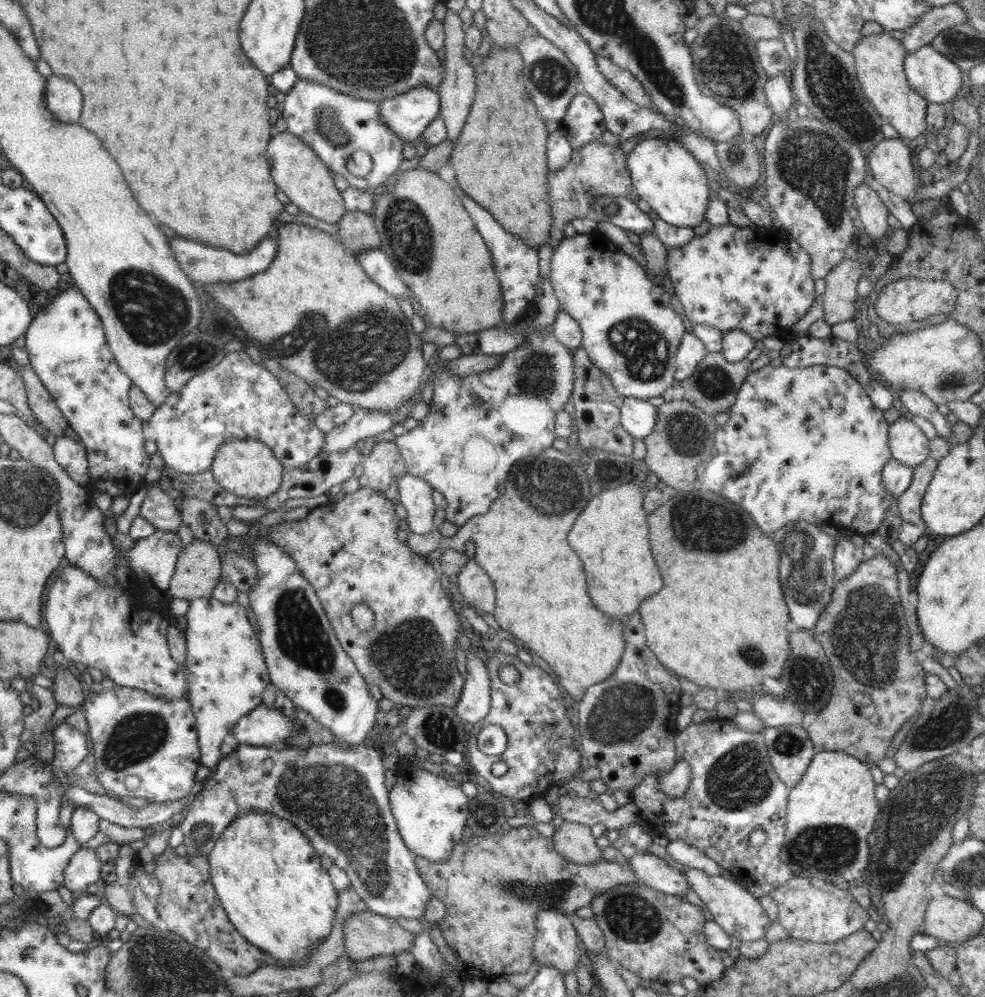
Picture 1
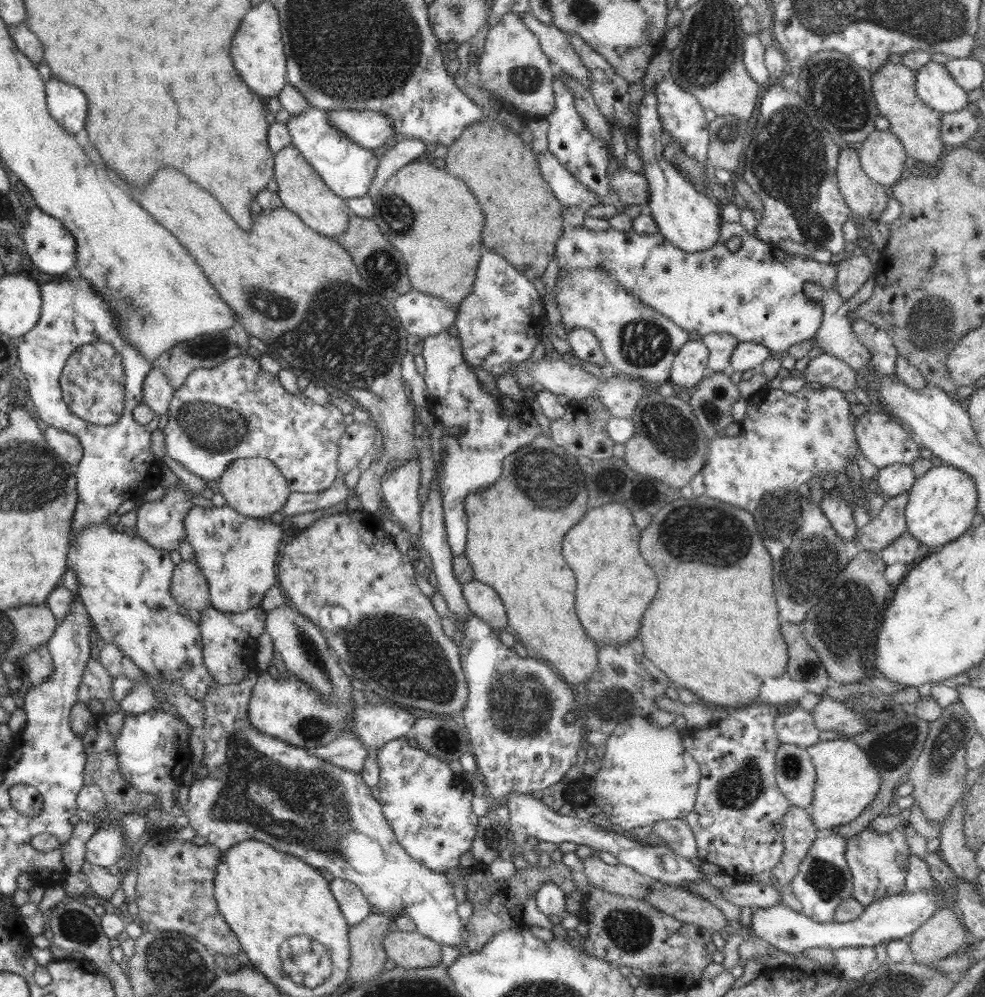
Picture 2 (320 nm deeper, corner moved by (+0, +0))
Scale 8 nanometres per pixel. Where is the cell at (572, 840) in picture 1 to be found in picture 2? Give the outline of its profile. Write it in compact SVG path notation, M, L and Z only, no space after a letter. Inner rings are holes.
M582 851L581 866L591 886L622 897L644 900L646 892L649 891L647 888L651 887L651 877L646 877L620 863L617 865L604 863L598 854L592 855Z

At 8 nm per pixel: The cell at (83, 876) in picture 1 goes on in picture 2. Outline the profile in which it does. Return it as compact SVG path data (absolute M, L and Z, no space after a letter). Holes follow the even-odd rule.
M112 823L98 829L86 843L85 860L107 868L116 864L125 850L125 838L120 825Z

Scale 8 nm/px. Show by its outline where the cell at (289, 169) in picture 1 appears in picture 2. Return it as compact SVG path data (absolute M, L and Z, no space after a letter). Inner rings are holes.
M293 145L284 147L275 155L273 180L278 183L276 195L281 199L283 207L298 215L306 226L318 231L318 234L335 238L348 228L351 211L346 205L346 199L339 198L326 186Z

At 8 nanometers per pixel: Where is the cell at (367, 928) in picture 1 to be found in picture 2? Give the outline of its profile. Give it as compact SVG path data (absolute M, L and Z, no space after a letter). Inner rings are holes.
M392 928L381 944L386 951L387 958L394 960L398 967L430 968L442 962L440 944L420 934L417 930L404 932Z

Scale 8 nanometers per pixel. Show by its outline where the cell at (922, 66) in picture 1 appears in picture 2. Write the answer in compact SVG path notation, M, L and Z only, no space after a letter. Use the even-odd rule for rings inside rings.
M931 60L916 71L915 77L917 95L932 110L942 114L967 108L967 92L956 84L943 64Z

